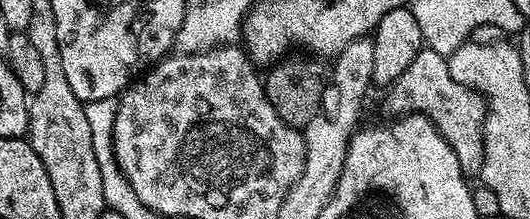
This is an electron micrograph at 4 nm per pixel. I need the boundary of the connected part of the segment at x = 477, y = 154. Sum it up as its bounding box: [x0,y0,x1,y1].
[387,49,488,176]

